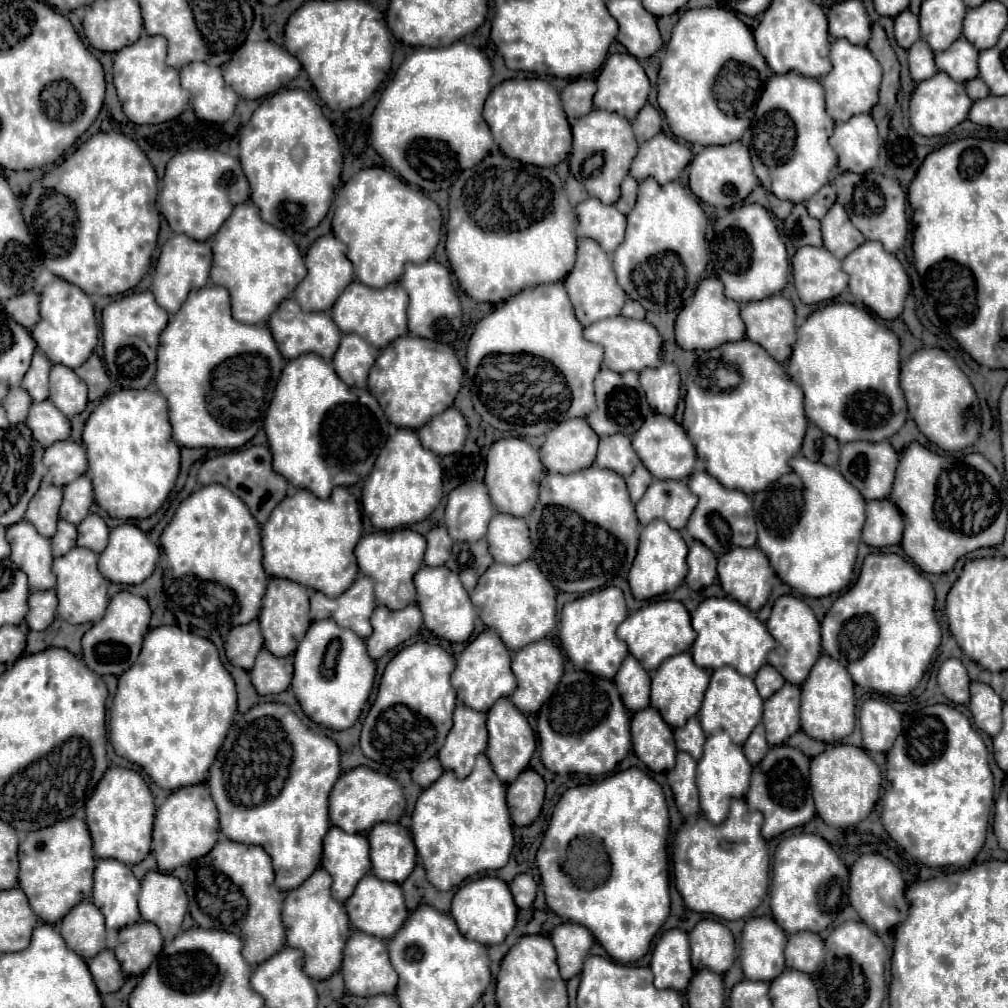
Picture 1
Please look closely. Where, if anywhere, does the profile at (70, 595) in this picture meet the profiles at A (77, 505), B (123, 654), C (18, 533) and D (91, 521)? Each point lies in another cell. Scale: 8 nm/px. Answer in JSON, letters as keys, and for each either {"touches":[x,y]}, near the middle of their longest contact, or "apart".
{"A":"apart","B":{"touches":[104,614]},"C":{"touches":[53,573]},"D":{"touches":[88,548]}}

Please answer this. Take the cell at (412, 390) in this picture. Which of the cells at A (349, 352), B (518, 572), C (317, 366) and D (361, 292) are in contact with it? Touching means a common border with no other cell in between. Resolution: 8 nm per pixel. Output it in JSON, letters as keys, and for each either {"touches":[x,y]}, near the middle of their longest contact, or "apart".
{"A":{"touches":[370,368]},"B":"apart","C":{"touches":[380,405]},"D":{"touches":[393,340]}}

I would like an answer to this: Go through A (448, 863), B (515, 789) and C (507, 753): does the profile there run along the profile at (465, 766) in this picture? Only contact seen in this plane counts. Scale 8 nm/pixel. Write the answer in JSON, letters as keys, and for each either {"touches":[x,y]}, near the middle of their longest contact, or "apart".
{"A":{"touches":[469,773]},"B":"apart","C":{"touches":[487,733]}}

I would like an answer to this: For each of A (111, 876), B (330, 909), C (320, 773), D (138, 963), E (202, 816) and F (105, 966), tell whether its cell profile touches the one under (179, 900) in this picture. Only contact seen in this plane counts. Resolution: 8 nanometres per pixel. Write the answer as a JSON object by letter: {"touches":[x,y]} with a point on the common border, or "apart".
{"A":{"touches":[137,899]},"B":"apart","C":"apart","D":{"touches":[157,928]},"E":{"touches":[163,872]},"F":"apart"}

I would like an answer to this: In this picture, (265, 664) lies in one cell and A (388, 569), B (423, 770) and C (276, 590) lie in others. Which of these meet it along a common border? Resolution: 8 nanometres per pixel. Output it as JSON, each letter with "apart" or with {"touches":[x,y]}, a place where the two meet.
{"A":"apart","B":"apart","C":{"touches":[274,654]}}

